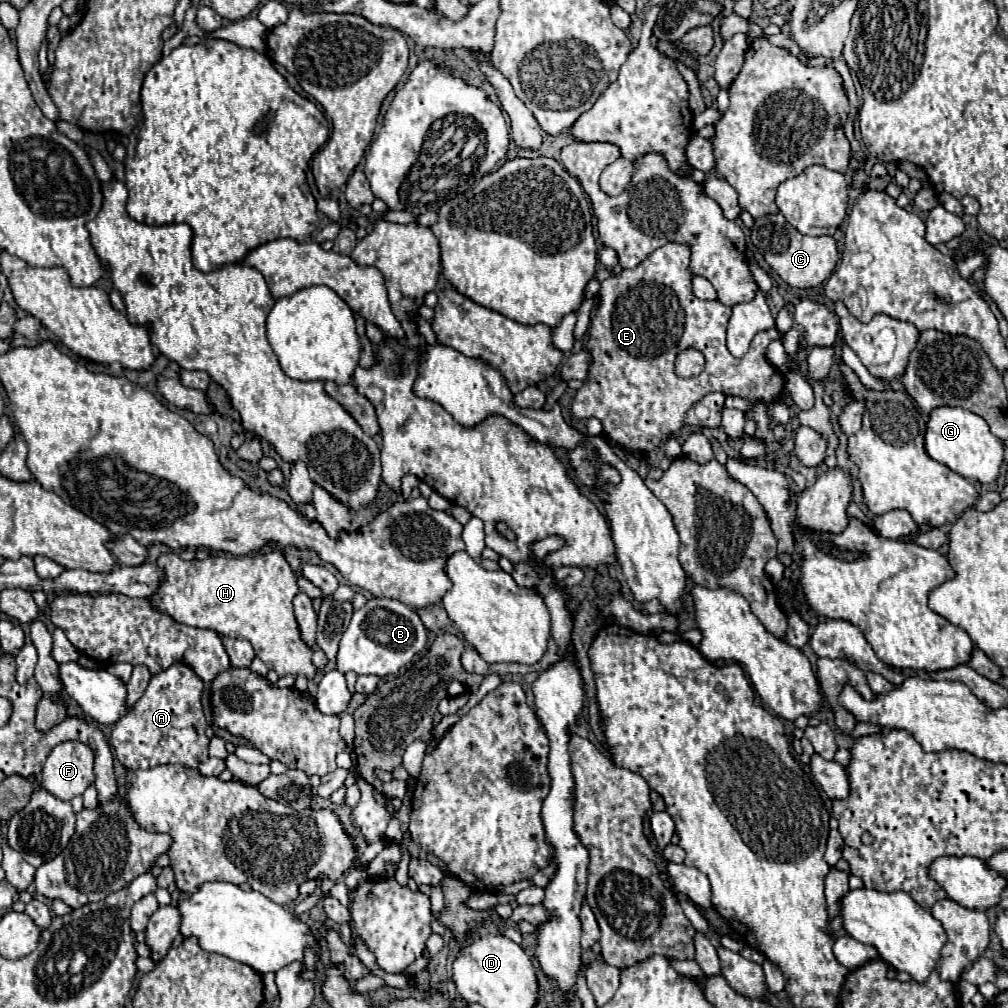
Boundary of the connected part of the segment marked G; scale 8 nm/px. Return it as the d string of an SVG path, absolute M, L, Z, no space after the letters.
M941 406L929 414L925 450L935 462L945 464L953 472L981 484L993 482L999 476L999 468L1003 464L1003 442L989 432L989 426L981 416L965 408Z

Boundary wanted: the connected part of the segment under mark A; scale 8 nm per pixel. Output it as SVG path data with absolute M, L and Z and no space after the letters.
M173 664L165 672L153 676L141 700L115 724L109 736L117 760L127 770L145 770L161 764L197 768L205 762L209 758L209 738L205 736L207 720L201 708L201 694L203 682L185 664Z

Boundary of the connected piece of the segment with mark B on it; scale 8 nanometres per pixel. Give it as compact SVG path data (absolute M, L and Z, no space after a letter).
M371 598L361 610L353 612L351 624L339 642L337 670L343 674L353 670L357 674L375 674L381 678L397 674L399 668L409 664L413 656L425 648L425 644L427 630L413 608L393 598Z

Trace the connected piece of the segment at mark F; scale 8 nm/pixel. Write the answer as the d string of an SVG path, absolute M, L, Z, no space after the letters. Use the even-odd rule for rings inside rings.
M79 740L57 744L43 764L41 786L61 800L83 794L93 780L93 750Z

